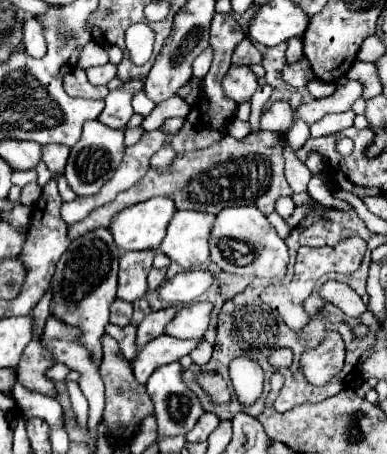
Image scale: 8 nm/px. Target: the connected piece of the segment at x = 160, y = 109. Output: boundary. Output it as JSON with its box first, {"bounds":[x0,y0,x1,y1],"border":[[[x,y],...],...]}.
{"bounds":[143,96,191,130],"border":[[[179,96],[169,98],[167,102],[157,104],[157,108],[151,112],[151,116],[147,116],[147,118],[143,120],[143,128],[145,128],[145,130],[157,130],[157,128],[163,124],[165,118],[171,118],[171,116],[181,116],[181,118],[185,118],[185,116],[189,114],[189,110],[191,110],[191,106],[189,106],[185,100],[181,100]]]}

